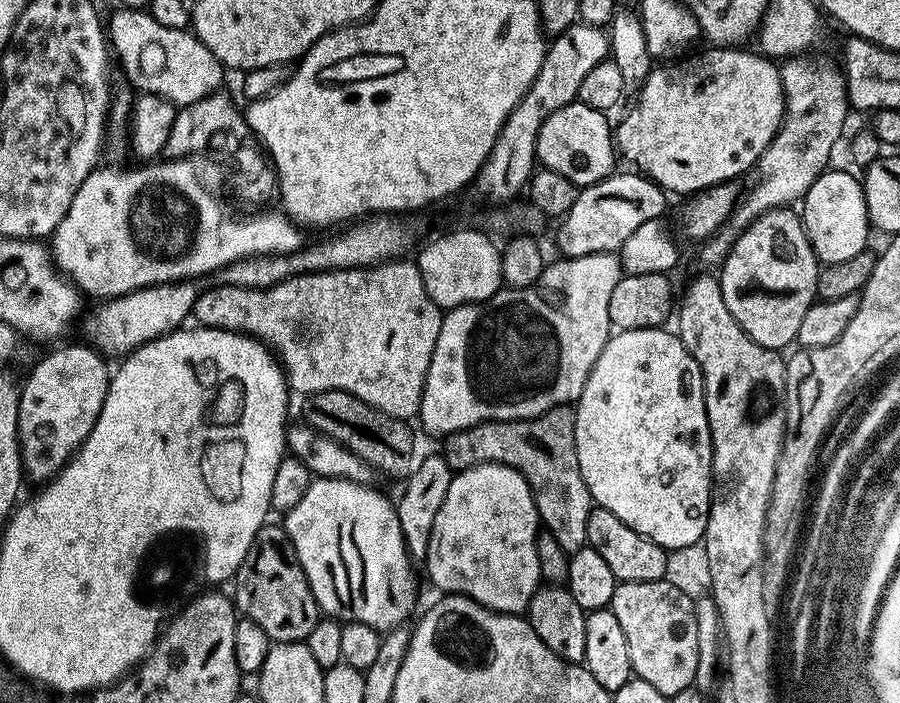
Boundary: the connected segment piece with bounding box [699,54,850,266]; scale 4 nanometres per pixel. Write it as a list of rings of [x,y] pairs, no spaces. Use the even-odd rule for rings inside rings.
[[[816,55],[790,56],[779,65],[784,91],[784,117],[780,128],[756,163],[756,181],[752,189],[741,195],[732,217],[699,245],[702,263],[713,266],[723,264],[741,232],[746,231],[762,214],[795,205],[795,200],[796,203],[803,201],[806,190],[810,190],[810,186],[814,186],[814,182],[829,167],[828,159],[844,132],[844,123],[850,113],[848,87],[841,65],[824,64],[823,58]]]

